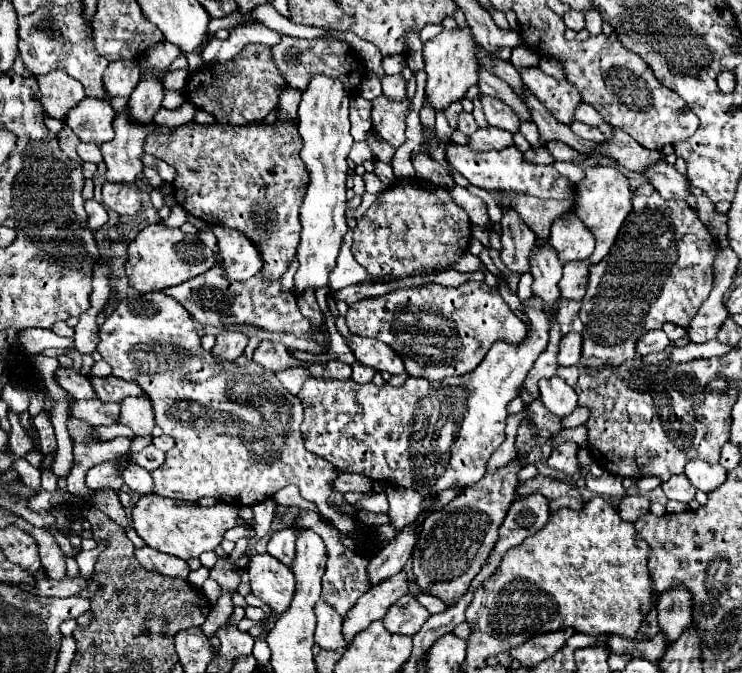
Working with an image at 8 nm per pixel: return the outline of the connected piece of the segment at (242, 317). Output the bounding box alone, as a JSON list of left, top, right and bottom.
[162,262,314,342]

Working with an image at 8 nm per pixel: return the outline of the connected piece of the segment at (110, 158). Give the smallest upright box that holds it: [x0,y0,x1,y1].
[100,110,152,184]

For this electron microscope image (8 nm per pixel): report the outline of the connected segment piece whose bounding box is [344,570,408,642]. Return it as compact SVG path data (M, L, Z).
M404 570L382 580L380 584L372 586L372 590L368 590L364 596L360 596L356 606L346 614L344 638L348 638L348 642L350 642L354 638L354 634L368 628L370 622L384 618L386 610L404 594L408 594L408 576Z

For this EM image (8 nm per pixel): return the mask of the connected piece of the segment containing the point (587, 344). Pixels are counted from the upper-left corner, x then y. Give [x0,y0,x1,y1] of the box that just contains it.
[578,194,718,368]

